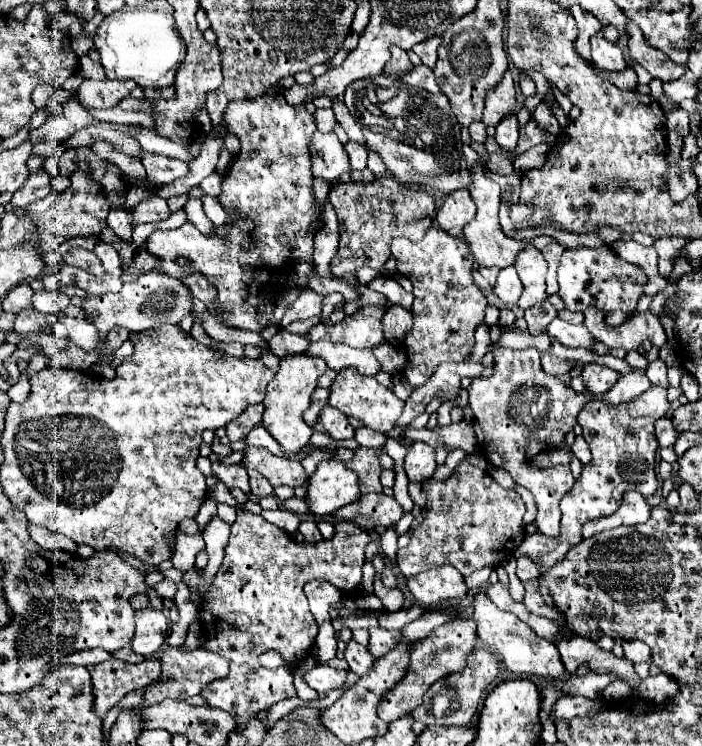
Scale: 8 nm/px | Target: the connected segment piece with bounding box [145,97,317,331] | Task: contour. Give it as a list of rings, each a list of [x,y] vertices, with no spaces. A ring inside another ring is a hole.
[[[255,97],[255,99],[265,99],[265,101],[241,101],[241,99],[233,99],[233,101],[227,105],[225,113],[223,113],[223,127],[225,127],[229,133],[233,133],[233,135],[237,135],[237,137],[241,139],[241,151],[239,151],[237,159],[233,161],[233,165],[229,167],[227,175],[223,177],[223,191],[221,191],[221,195],[219,195],[219,201],[221,201],[223,209],[225,209],[229,215],[231,215],[231,213],[239,213],[241,219],[239,219],[233,227],[227,227],[227,225],[217,227],[217,231],[215,231],[213,237],[201,235],[201,233],[197,231],[197,227],[195,227],[191,221],[185,221],[181,227],[177,227],[177,229],[173,229],[173,231],[153,231],[153,233],[149,235],[147,247],[145,247],[147,253],[151,253],[151,255],[157,259],[157,269],[159,269],[161,273],[165,273],[165,275],[171,275],[171,277],[175,277],[175,279],[181,281],[181,279],[189,277],[191,273],[201,273],[201,275],[217,289],[217,303],[219,303],[219,305],[217,305],[217,307],[211,307],[211,309],[207,309],[207,311],[209,311],[211,315],[221,313],[221,319],[223,319],[225,323],[229,323],[229,325],[233,325],[233,327],[237,327],[237,329],[247,329],[247,331],[261,331],[261,329],[267,325],[267,321],[271,319],[271,315],[273,315],[273,305],[267,303],[267,295],[277,291],[277,287],[280,285],[279,279],[281,279],[281,272],[288,271],[286,268],[292,268],[293,265],[297,265],[297,263],[301,263],[301,261],[307,261],[311,267],[315,267],[315,263],[313,263],[313,229],[315,229],[315,225],[317,225],[317,211],[315,211],[315,199],[313,199],[311,155],[309,155],[311,135],[317,131],[315,117],[313,117],[303,105],[299,105],[299,107],[289,105],[289,103],[285,101],[285,97]],[[179,257],[187,259],[187,265],[179,265],[179,263],[177,263]]]

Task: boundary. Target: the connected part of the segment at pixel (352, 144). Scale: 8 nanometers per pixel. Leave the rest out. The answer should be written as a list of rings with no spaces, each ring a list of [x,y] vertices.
[[[349,141],[345,145],[345,151],[349,155],[349,161],[351,161],[351,169],[365,169],[367,167],[367,147],[357,143],[357,141]]]

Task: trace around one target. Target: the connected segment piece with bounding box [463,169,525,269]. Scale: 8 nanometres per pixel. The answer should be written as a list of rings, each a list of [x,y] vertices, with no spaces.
[[[481,169],[473,171],[471,177],[473,177],[473,183],[471,183],[469,191],[471,191],[473,203],[477,205],[477,217],[463,229],[463,235],[465,235],[465,239],[467,239],[467,243],[469,243],[471,251],[473,251],[475,261],[481,267],[499,267],[499,269],[505,269],[505,267],[509,267],[509,265],[515,263],[515,257],[517,257],[519,249],[525,243],[523,241],[517,241],[517,239],[511,239],[511,237],[507,237],[501,231],[501,225],[499,225],[499,219],[497,219],[499,205],[501,205],[499,185],[493,183],[489,177],[485,177],[485,173]]]

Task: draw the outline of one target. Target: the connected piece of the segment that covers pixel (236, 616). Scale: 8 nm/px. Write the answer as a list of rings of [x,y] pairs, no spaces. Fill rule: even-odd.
[[[237,513],[237,521],[231,525],[231,537],[225,547],[225,559],[221,569],[217,571],[213,585],[205,585],[203,579],[199,577],[199,569],[191,569],[185,573],[183,583],[191,589],[197,591],[203,597],[201,611],[209,613],[209,621],[205,621],[205,647],[219,653],[221,657],[231,661],[231,673],[225,681],[213,681],[207,685],[203,691],[203,697],[209,701],[209,707],[219,707],[223,711],[229,711],[237,721],[239,729],[247,725],[247,719],[257,715],[259,711],[269,709],[271,705],[295,697],[295,687],[293,687],[293,675],[291,675],[291,665],[301,661],[307,653],[309,647],[313,647],[315,637],[317,637],[317,621],[313,619],[307,597],[303,593],[303,585],[311,579],[321,579],[329,581],[331,585],[339,587],[341,591],[357,591],[361,585],[361,567],[365,563],[365,547],[369,543],[369,533],[361,529],[359,525],[351,521],[337,521],[335,523],[335,535],[329,541],[317,541],[317,543],[297,543],[289,533],[279,529],[277,525],[265,521],[261,515]],[[277,649],[283,659],[287,661],[287,667],[279,669],[265,669],[259,663],[259,655]]]

